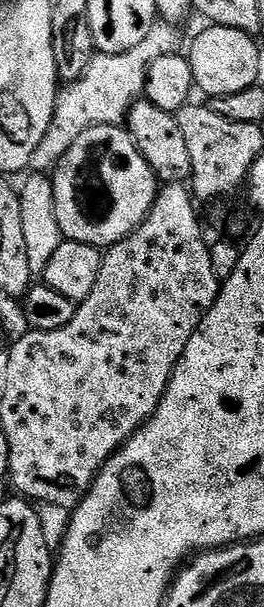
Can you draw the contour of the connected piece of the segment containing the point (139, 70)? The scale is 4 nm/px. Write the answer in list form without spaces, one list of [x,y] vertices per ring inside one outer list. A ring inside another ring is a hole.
[[[163,19],[151,28],[143,42],[137,43],[137,47],[132,47],[131,50],[125,51],[121,55],[96,52],[95,57],[89,59],[89,67],[85,67],[85,73],[81,75],[81,79],[68,81],[60,88],[59,98],[55,101],[55,114],[49,123],[49,131],[45,131],[45,139],[41,139],[41,143],[37,143],[37,151],[33,151],[31,156],[30,172],[50,174],[65,155],[65,151],[69,151],[69,147],[73,147],[73,143],[77,143],[79,136],[85,131],[89,131],[89,127],[122,126],[126,122],[127,112],[134,107],[136,101],[144,96],[143,88],[147,82],[149,67],[153,67],[153,63],[157,63],[157,59],[161,59],[161,55],[180,52],[179,33],[174,28],[178,29],[170,20]]]

